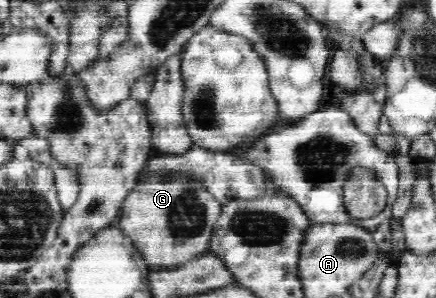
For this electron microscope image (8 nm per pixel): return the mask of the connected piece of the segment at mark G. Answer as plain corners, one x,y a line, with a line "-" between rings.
181,177
147,178
130,191
119,214
119,227
133,239
153,271
173,271
207,252
221,204
203,186

